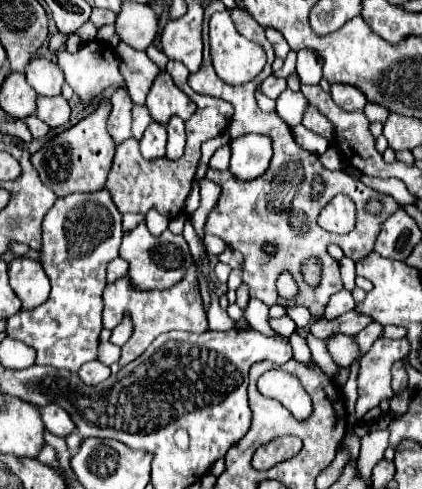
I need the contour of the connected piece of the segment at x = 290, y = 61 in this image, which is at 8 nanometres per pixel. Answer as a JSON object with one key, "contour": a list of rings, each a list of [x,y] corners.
{"contour":[[[290,51],[288,57],[286,57],[286,61],[284,61],[284,65],[282,65],[282,69],[276,71],[274,75],[278,75],[278,77],[288,77],[288,75],[294,73],[294,71],[296,71],[296,53]]]}

